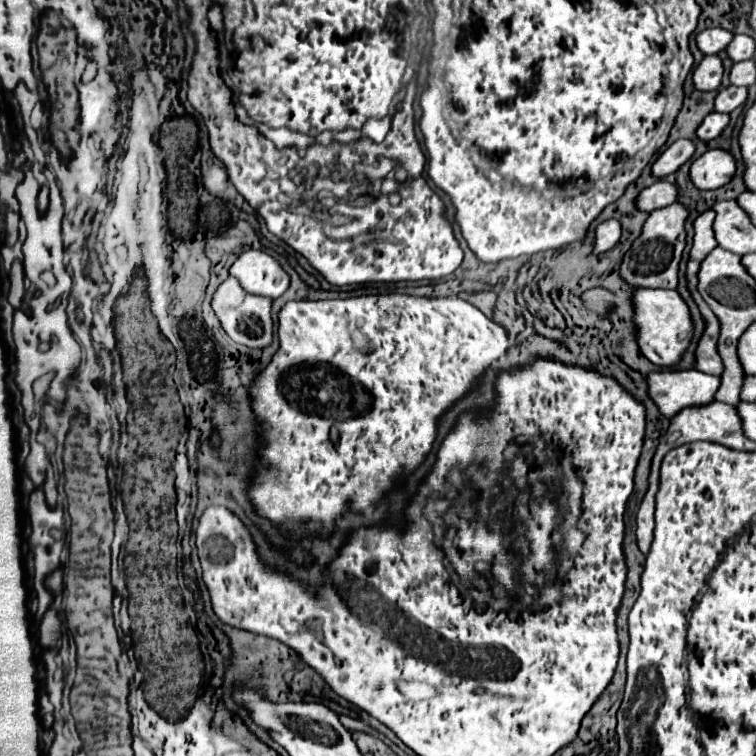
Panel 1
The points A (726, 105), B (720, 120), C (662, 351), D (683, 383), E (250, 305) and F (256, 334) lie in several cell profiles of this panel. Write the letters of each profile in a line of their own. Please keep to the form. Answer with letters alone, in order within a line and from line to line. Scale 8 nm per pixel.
A
B
C
D
E F

